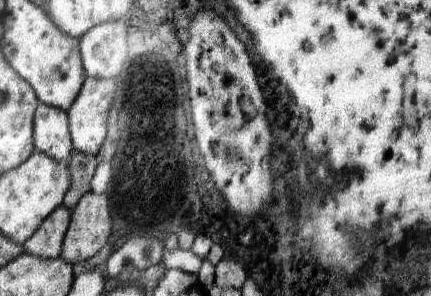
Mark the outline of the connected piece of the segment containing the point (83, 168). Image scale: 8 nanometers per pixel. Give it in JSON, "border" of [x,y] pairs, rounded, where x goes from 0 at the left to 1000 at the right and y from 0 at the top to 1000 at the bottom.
{"border":[[[174,510],[153,554],[162,591],[162,635],[151,655],[146,693],[165,713],[183,686],[188,662],[211,645],[206,618],[227,554],[220,527]]]}

